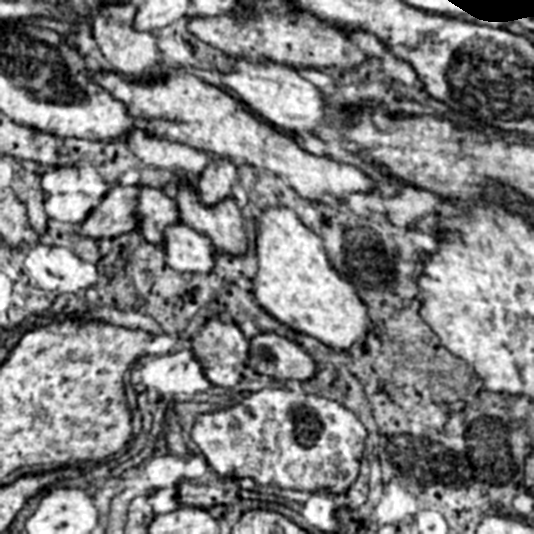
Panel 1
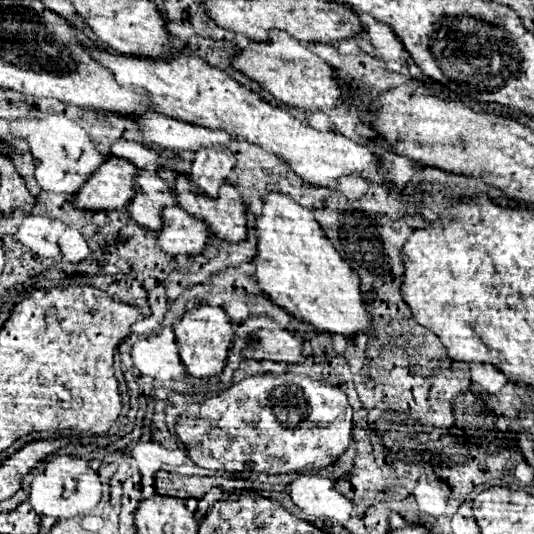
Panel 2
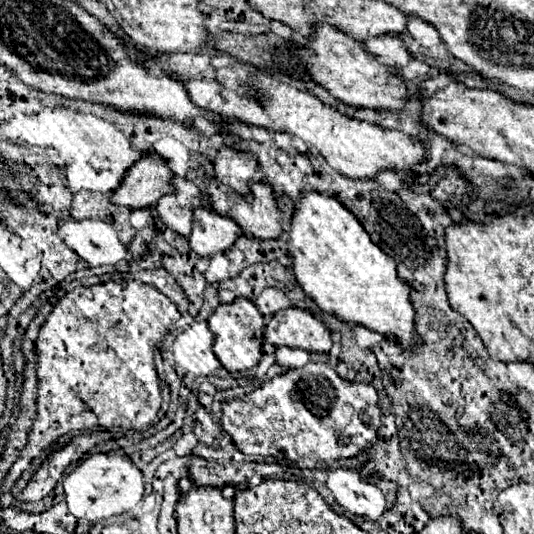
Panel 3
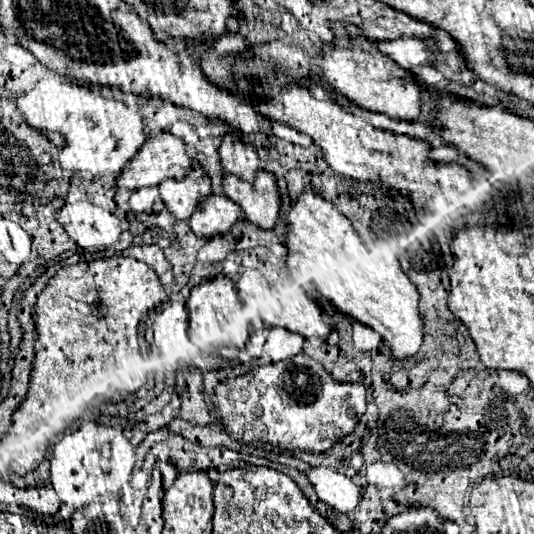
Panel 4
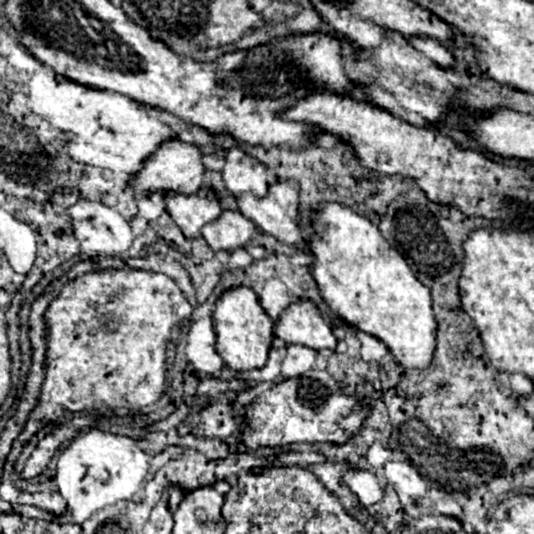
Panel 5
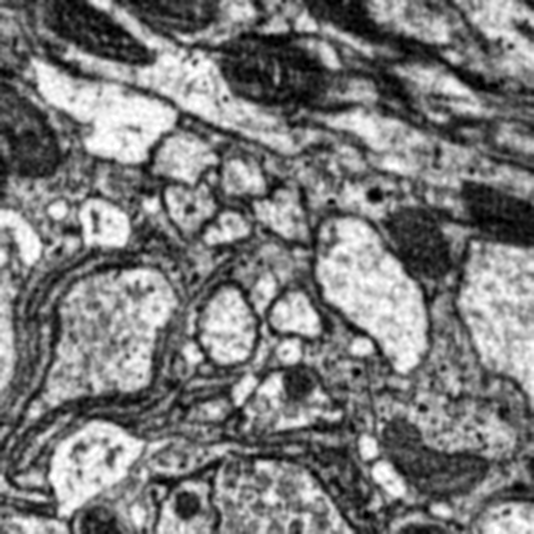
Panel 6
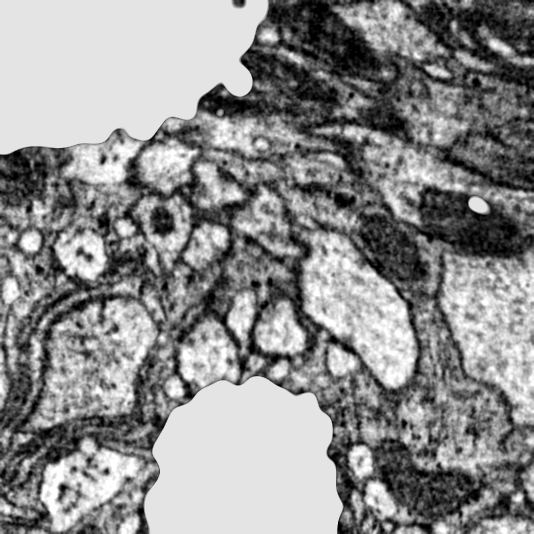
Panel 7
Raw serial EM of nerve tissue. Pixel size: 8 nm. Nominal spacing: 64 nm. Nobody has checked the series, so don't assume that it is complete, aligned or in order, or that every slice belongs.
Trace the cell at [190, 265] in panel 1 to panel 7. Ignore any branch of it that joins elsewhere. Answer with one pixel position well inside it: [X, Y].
[209, 241]

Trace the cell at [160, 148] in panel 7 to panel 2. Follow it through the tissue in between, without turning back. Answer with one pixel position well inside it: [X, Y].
[110, 189]

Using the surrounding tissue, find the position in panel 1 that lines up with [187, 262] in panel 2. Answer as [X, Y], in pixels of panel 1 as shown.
[201, 282]

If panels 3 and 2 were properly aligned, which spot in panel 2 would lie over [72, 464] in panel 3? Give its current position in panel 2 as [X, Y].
[35, 462]

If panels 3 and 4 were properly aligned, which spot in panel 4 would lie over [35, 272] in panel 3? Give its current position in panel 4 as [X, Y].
[22, 250]

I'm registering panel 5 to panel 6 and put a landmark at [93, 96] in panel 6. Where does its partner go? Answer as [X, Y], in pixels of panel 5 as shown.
[93, 103]

